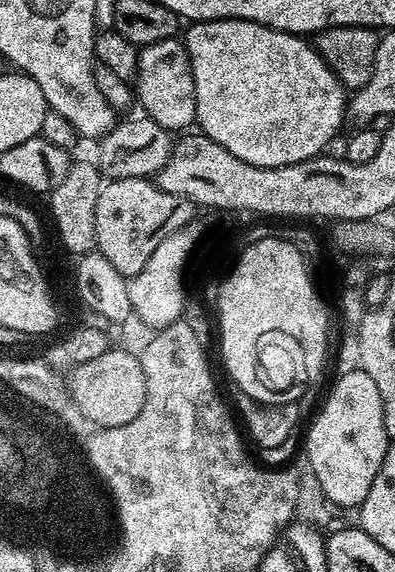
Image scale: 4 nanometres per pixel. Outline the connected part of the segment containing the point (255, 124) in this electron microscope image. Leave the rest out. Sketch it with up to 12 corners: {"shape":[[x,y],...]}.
{"shape":[[184,32],[196,124],[279,168],[325,153],[348,92],[309,39]]}

